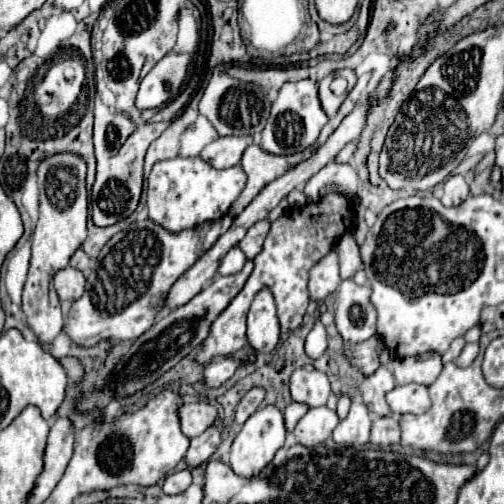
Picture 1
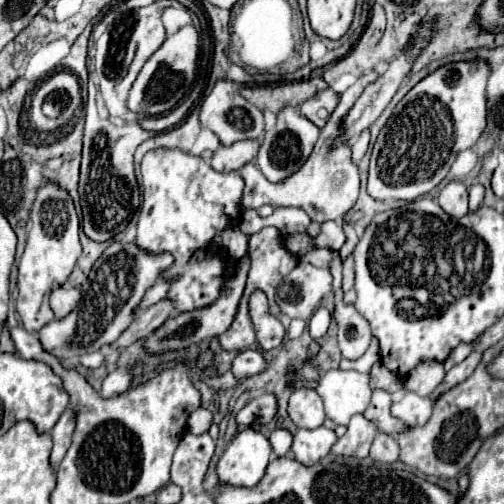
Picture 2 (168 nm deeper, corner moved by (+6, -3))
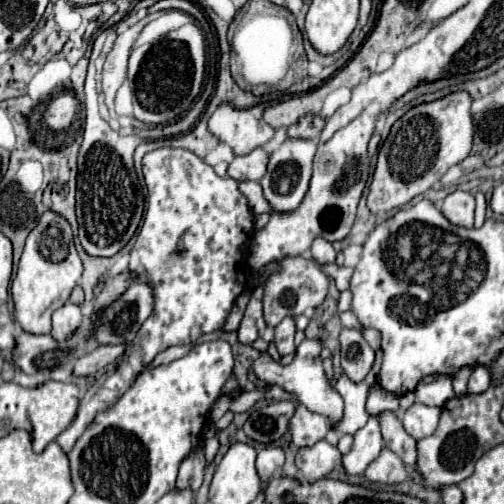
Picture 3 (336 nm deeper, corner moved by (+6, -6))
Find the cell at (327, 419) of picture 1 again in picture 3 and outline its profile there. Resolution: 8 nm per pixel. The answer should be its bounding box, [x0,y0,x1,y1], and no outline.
[296,440,342,484]

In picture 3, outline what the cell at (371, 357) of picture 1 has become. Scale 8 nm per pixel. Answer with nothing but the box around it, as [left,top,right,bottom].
[366,386,400,416]

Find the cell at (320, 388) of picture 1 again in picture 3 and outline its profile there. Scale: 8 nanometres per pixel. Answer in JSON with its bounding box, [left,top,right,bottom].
[290,406,330,448]

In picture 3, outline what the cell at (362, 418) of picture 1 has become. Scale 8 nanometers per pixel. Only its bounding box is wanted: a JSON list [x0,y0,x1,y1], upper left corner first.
[342,418,384,474]

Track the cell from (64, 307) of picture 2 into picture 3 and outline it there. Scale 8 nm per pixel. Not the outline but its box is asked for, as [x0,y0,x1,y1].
[52,304,82,342]

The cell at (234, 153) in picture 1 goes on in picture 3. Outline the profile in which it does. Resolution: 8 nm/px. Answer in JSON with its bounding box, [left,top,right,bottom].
[228,148,268,182]

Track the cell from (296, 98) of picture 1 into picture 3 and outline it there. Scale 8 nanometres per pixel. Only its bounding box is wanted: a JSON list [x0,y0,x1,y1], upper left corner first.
[260,140,316,214]

